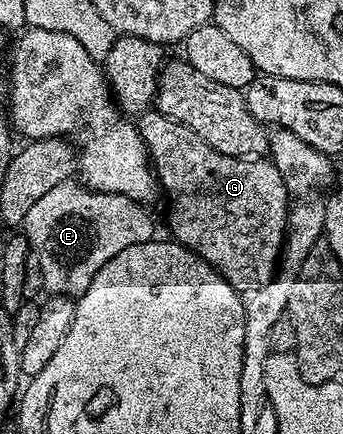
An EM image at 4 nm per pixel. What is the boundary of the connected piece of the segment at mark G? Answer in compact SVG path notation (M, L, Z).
M147 109L141 112L137 116L136 126L146 146L146 152L150 154L150 161L161 190L164 192L164 195L166 191L167 197L170 198L170 231L174 234L171 235L173 242L182 244L189 251L195 251L204 262L209 263L211 267L215 267L220 273L220 277L224 277L228 281L228 285L232 285L234 290L239 293L249 293L254 288L262 287L268 280L274 278L278 260L282 258L282 245L286 242L288 208L292 203L292 199L289 199L291 196L288 194L288 188L284 177L280 173L280 169L276 169L276 165L271 163L269 158L266 157L251 157L249 159L234 157L234 161L214 161L215 165L208 167L208 161L200 161L202 159L200 157L200 142L198 143L198 151L192 151L194 139L192 139L192 133L188 133L188 128L182 126L180 123L172 125L172 119L160 114L157 109Z

